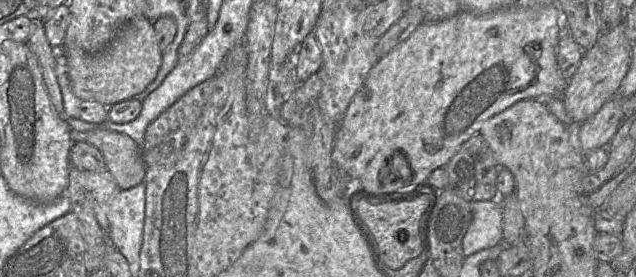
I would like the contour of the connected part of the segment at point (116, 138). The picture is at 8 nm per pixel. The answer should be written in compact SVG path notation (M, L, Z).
M70 128L70 136L73 142L83 141L99 149L106 170L113 176L119 189L127 190L145 181L146 168L140 147L131 137L105 128L87 132Z

